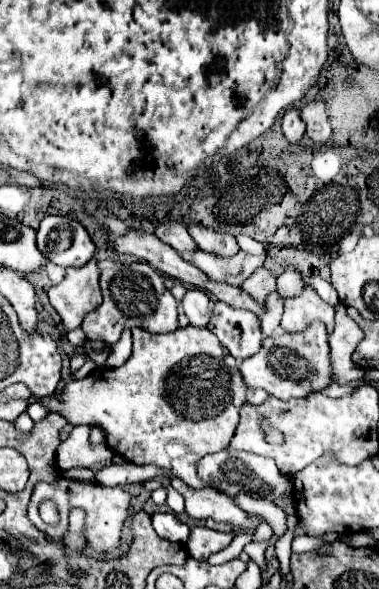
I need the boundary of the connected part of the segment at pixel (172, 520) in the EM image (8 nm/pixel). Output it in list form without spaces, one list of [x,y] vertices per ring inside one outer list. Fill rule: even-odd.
[[[154,513],[152,515],[152,523],[154,529],[160,537],[168,539],[168,541],[176,541],[176,543],[186,543],[190,529],[188,525],[184,525],[182,521],[178,521],[176,515],[172,513]]]

